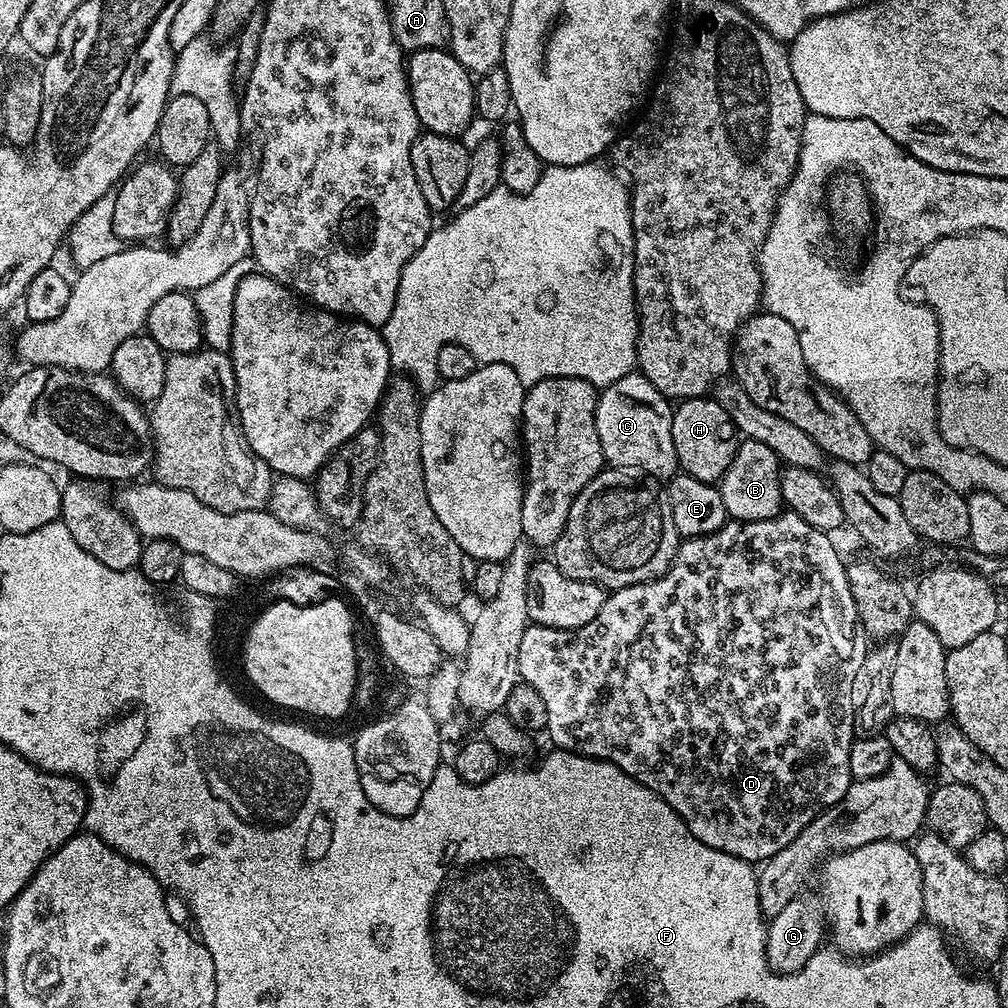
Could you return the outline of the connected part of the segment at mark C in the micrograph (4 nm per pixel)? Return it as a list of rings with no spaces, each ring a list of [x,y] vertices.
[[[634,370],[629,376],[609,384],[596,397],[596,429],[605,465],[631,470],[661,482],[671,480],[678,472],[672,437],[673,411],[668,397],[639,371]]]

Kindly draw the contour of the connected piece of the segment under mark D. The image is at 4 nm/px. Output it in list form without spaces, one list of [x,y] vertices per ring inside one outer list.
[[[784,510],[784,511],[781,511],[781,513],[780,513],[780,515],[778,515],[778,516],[775,516],[775,517],[774,517],[774,518],[766,518],[766,519],[765,519],[765,520],[733,520],[733,519],[729,519],[729,521],[728,521],[728,523],[726,523],[726,524],[724,524],[724,525],[723,525],[723,526],[721,526],[721,528],[719,528],[719,529],[718,529],[718,530],[714,530],[714,531],[713,531],[713,532],[711,532],[711,533],[710,533],[710,534],[706,534],[706,535],[705,535],[705,536],[689,536],[689,537],[687,537],[687,538],[684,538],[684,539],[681,539],[681,541],[680,541],[680,548],[679,548],[679,549],[678,549],[678,550],[677,550],[677,551],[676,551],[676,557],[675,557],[675,558],[674,558],[674,562],[673,562],[673,563],[672,563],[672,564],[671,564],[671,565],[670,565],[670,567],[669,567],[669,568],[668,568],[668,569],[667,569],[667,570],[666,570],[666,574],[662,574],[662,575],[661,575],[661,576],[659,576],[659,577],[658,577],[658,578],[657,578],[657,579],[656,579],[656,580],[647,580],[647,582],[646,582],[646,583],[645,583],[645,584],[635,584],[635,585],[634,585],[634,586],[626,586],[626,587],[625,587],[625,588],[618,588],[618,589],[615,589],[615,591],[613,591],[613,592],[612,592],[612,593],[611,593],[611,594],[608,594],[608,595],[605,595],[605,598],[604,598],[604,605],[603,605],[603,606],[602,606],[602,610],[598,610],[598,618],[594,618],[594,622],[586,622],[586,626],[582,626],[582,627],[581,627],[581,628],[573,628],[573,629],[571,629],[571,628],[547,628],[547,627],[546,627],[546,626],[542,626],[542,625],[541,625],[541,624],[534,624],[534,623],[529,623],[529,625],[528,625],[528,629],[527,629],[527,630],[526,630],[526,634],[522,634],[522,643],[520,643],[520,644],[519,644],[519,645],[518,645],[518,670],[519,670],[519,671],[520,671],[520,675],[519,675],[519,679],[520,679],[520,680],[521,680],[521,681],[523,681],[523,683],[526,683],[526,684],[529,684],[529,685],[530,685],[530,686],[534,686],[534,690],[538,690],[538,695],[539,695],[539,696],[541,696],[541,697],[542,697],[542,706],[546,706],[546,722],[547,722],[547,723],[548,723],[548,727],[547,727],[547,729],[546,729],[546,736],[549,736],[549,738],[550,738],[550,739],[552,739],[552,740],[553,740],[553,742],[554,742],[554,743],[556,743],[556,744],[553,744],[553,745],[555,745],[555,747],[556,747],[556,748],[557,748],[557,749],[560,749],[560,750],[563,750],[563,751],[566,751],[566,752],[574,752],[574,753],[576,753],[576,755],[577,755],[577,756],[586,756],[586,757],[588,757],[588,759],[589,759],[589,760],[605,760],[605,761],[606,761],[606,762],[610,762],[610,763],[611,763],[611,764],[613,764],[613,765],[614,765],[614,766],[618,766],[618,767],[619,767],[619,768],[620,768],[620,769],[622,769],[622,770],[623,770],[623,771],[624,771],[624,772],[625,772],[625,773],[626,773],[626,774],[630,774],[630,778],[634,778],[634,779],[635,779],[635,780],[636,780],[636,781],[637,781],[637,782],[638,782],[638,783],[639,783],[639,784],[641,784],[641,785],[642,785],[642,786],[646,786],[646,787],[647,787],[647,788],[649,788],[649,789],[650,789],[650,791],[652,791],[652,792],[653,792],[653,793],[654,793],[654,794],[658,794],[658,795],[659,795],[659,796],[660,796],[660,797],[661,797],[661,798],[663,798],[663,799],[664,799],[664,800],[665,800],[665,801],[666,801],[666,802],[667,802],[667,803],[668,803],[668,805],[669,805],[669,806],[670,806],[670,810],[674,810],[674,814],[678,814],[678,818],[682,818],[682,822],[683,822],[683,823],[684,823],[684,824],[685,824],[685,826],[687,826],[687,827],[688,827],[688,829],[689,829],[689,830],[690,830],[690,834],[694,834],[694,838],[698,838],[698,842],[706,842],[706,846],[710,846],[710,847],[711,847],[711,848],[713,848],[713,849],[714,849],[714,850],[722,850],[722,851],[723,851],[723,852],[725,852],[725,853],[726,853],[726,854],[734,854],[734,858],[742,858],[742,859],[743,859],[743,860],[747,860],[747,861],[749,861],[749,862],[757,862],[757,861],[756,861],[756,860],[758,860],[758,862],[765,862],[765,861],[767,861],[767,860],[769,860],[769,859],[771,859],[771,857],[772,857],[772,856],[774,856],[774,855],[776,855],[776,854],[778,854],[778,852],[779,852],[779,851],[780,851],[780,850],[785,850],[785,849],[786,849],[786,846],[788,846],[788,845],[789,845],[789,844],[790,844],[790,843],[792,843],[792,842],[794,842],[794,840],[795,840],[795,838],[797,838],[797,837],[798,837],[798,834],[800,834],[800,833],[802,833],[802,830],[803,830],[803,828],[804,828],[804,827],[805,827],[805,826],[806,826],[806,825],[807,825],[807,824],[808,824],[808,823],[810,823],[810,822],[811,822],[811,821],[812,821],[812,820],[813,820],[813,819],[815,819],[815,818],[816,818],[816,817],[817,817],[817,816],[818,816],[818,815],[819,815],[819,814],[820,814],[820,813],[821,813],[821,811],[822,811],[822,810],[825,810],[825,809],[830,809],[830,808],[832,808],[832,807],[834,807],[834,805],[835,805],[835,804],[837,804],[837,802],[839,802],[839,801],[840,801],[840,800],[841,800],[841,798],[843,798],[843,797],[844,797],[844,795],[845,795],[845,794],[846,794],[846,790],[847,790],[847,789],[848,789],[848,787],[850,787],[850,785],[851,785],[851,784],[852,784],[852,781],[853,781],[853,778],[852,778],[852,775],[851,775],[851,774],[850,774],[850,746],[851,746],[851,745],[852,745],[852,742],[853,742],[853,739],[854,739],[854,729],[853,729],[853,726],[852,726],[852,717],[853,717],[853,715],[854,715],[854,709],[853,709],[853,707],[852,707],[852,687],[853,687],[853,686],[854,686],[854,678],[858,678],[858,669],[860,669],[860,668],[861,668],[861,666],[862,666],[862,658],[866,658],[866,654],[867,654],[867,653],[868,653],[868,649],[869,649],[869,647],[870,647],[870,641],[869,641],[869,639],[868,639],[868,637],[867,637],[867,636],[865,636],[865,634],[864,634],[864,627],[863,627],[863,626],[862,626],[862,622],[861,622],[861,621],[860,621],[860,619],[859,619],[859,618],[858,618],[858,606],[854,606],[854,594],[850,594],[850,582],[849,582],[849,581],[848,581],[848,570],[847,570],[847,567],[846,567],[846,564],[845,564],[845,561],[843,561],[843,562],[842,562],[842,561],[840,561],[840,552],[839,552],[839,550],[838,550],[838,549],[836,549],[836,548],[835,548],[835,546],[834,546],[834,545],[832,545],[832,539],[833,539],[833,537],[832,537],[832,536],[831,536],[831,535],[829,535],[829,533],[826,533],[826,532],[823,532],[823,531],[822,531],[822,530],[818,530],[818,529],[817,529],[817,528],[815,528],[815,527],[814,527],[814,526],[810,526],[810,525],[809,525],[809,524],[807,524],[807,523],[806,523],[806,522],[802,522],[802,518],[798,518],[798,514],[794,514],[794,513],[793,513],[793,512],[790,512],[790,511],[787,511],[787,510]]]

